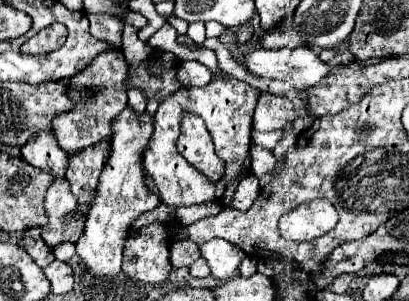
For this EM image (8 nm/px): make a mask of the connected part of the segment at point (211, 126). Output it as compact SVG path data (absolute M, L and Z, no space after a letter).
M231 76L227 80L215 78L209 86L205 88L187 88L187 106L197 108L197 114L205 120L205 126L215 142L215 154L225 162L225 176L215 184L215 198L221 200L225 186L239 176L247 176L251 172L251 158L249 158L249 134L251 134L251 118L255 110L259 90L253 86L239 82Z

